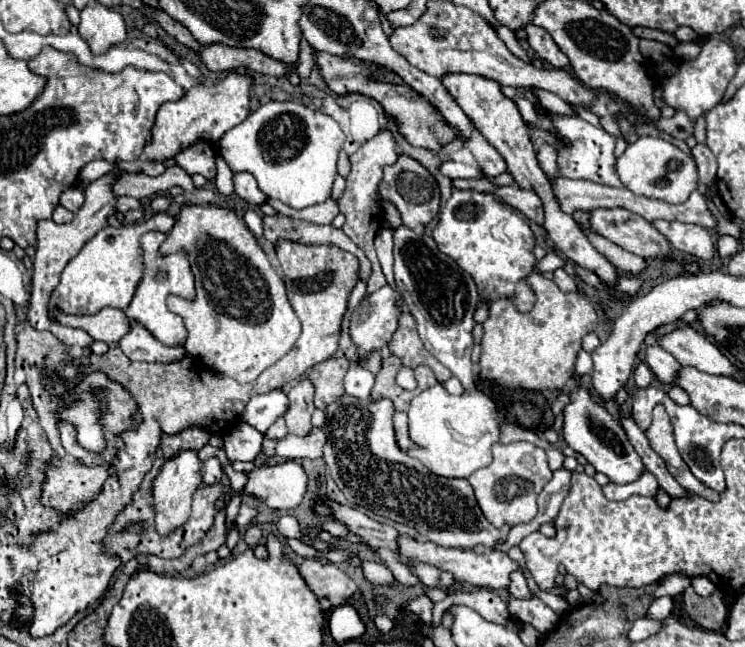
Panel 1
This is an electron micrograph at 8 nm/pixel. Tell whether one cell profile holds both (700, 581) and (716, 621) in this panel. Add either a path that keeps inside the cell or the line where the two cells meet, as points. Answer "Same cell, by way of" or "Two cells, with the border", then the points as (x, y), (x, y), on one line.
Two cells, with the border (691, 585), (692, 588), (694, 588), (696, 594), (698, 594), (698, 596), (702, 596), (702, 598), (711, 596), (716, 591), (718, 591)

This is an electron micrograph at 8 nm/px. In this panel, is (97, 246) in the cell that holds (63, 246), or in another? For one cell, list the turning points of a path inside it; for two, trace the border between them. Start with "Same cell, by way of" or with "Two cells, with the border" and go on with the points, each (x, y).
Two cells, with the border (55, 320), (48, 315), (48, 303), (53, 290), (59, 284), (61, 272), (69, 263), (69, 260), (72, 260), (99, 230), (108, 225)

